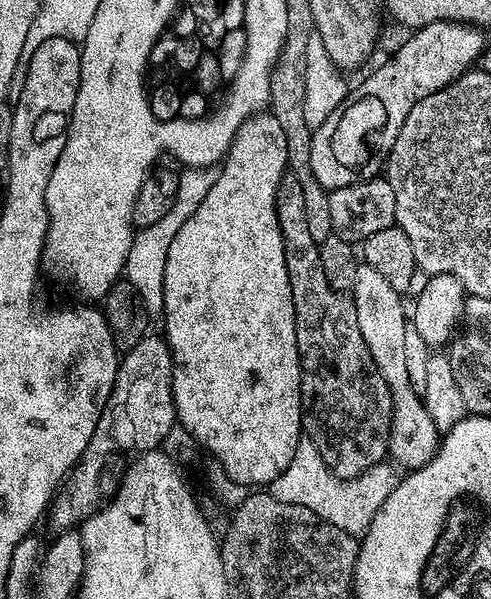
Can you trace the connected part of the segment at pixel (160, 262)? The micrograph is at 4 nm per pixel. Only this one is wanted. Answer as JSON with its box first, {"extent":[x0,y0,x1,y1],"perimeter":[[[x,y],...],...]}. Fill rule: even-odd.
{"extent":[123,168,217,316],"perimeter":[[[185,168],[177,175],[179,180],[179,192],[175,192],[175,200],[167,213],[155,224],[142,226],[134,233],[133,243],[127,252],[125,269],[123,271],[124,281],[130,282],[135,288],[138,299],[143,307],[144,313],[149,316],[160,315],[165,308],[163,300],[163,272],[167,268],[167,252],[171,248],[171,240],[175,240],[175,232],[187,224],[187,216],[203,204],[207,192],[211,192],[211,184],[215,184],[217,170],[213,168]]]}

